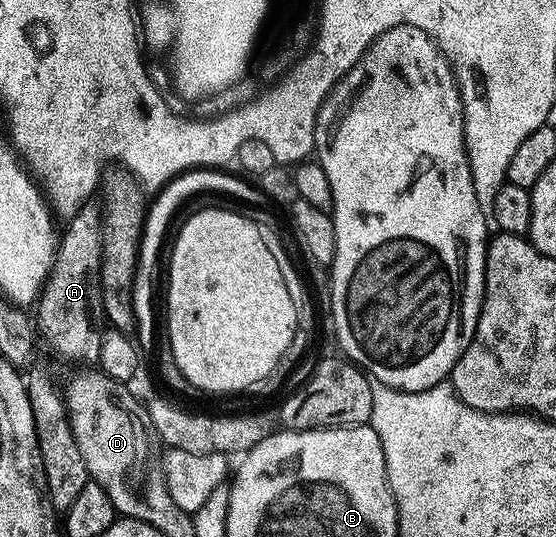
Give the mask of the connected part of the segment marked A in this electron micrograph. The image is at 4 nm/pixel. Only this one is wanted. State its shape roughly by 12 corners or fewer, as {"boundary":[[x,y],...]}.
{"boundary":[[104,209],[66,221],[37,301],[42,343],[98,361]]}

